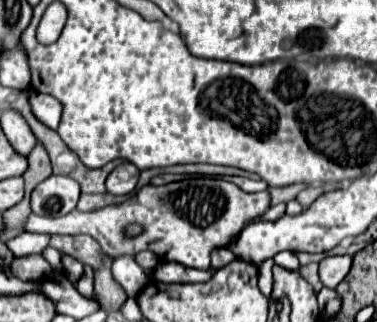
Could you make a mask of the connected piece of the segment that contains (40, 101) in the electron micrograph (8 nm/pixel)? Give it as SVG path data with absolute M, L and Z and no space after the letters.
M30 92L30 104L32 104L30 108L32 108L32 114L36 116L36 120L40 120L50 130L58 128L62 114L62 105L53 100L52 96Z

